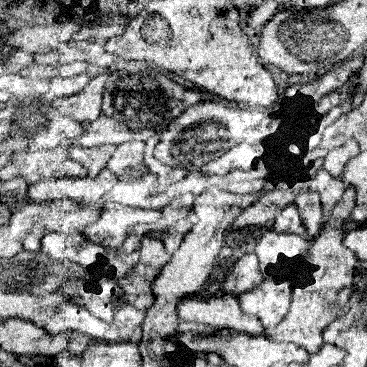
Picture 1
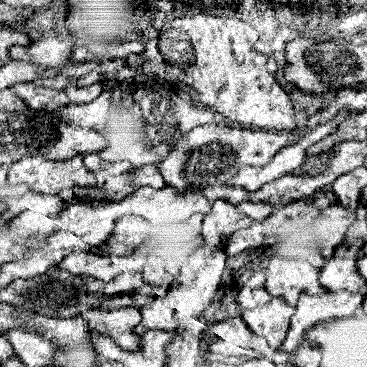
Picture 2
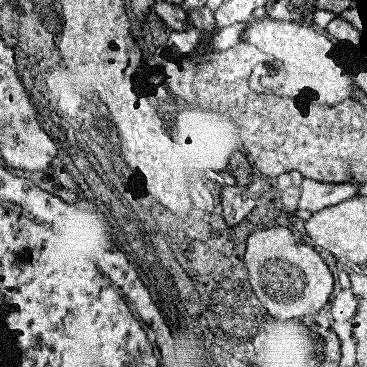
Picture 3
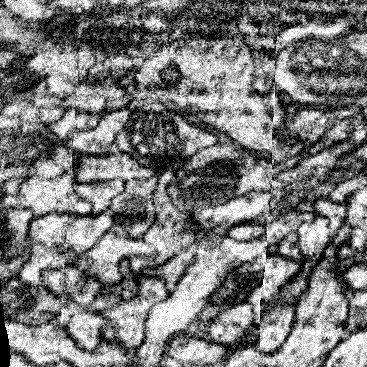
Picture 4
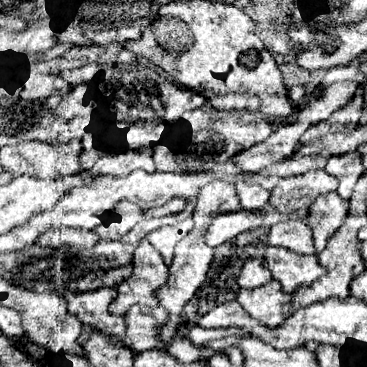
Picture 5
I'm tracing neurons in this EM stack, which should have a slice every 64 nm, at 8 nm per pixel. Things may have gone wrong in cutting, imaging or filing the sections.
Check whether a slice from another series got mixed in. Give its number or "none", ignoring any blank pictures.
3

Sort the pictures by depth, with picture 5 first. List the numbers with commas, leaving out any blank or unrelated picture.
5, 2, 1, 4

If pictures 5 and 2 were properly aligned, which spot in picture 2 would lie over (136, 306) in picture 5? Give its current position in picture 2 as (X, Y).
(160, 332)

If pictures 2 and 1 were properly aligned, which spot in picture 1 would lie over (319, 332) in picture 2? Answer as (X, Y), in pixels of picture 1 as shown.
(318, 308)

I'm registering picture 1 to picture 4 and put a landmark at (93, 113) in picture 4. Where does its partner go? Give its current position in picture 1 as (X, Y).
(79, 79)

